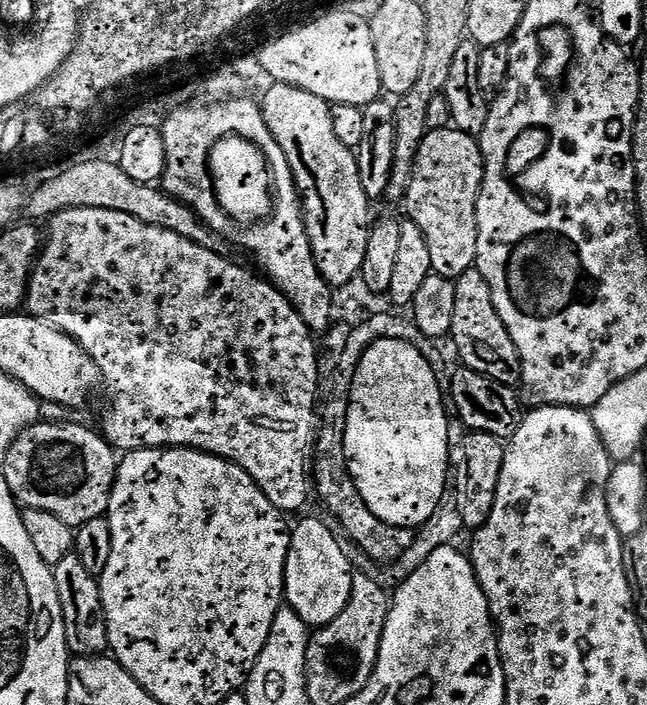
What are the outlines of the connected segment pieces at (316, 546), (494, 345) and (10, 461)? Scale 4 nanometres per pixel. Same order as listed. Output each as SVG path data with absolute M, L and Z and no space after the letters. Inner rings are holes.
M304 520L291 529L292 541L284 571L284 599L287 607L296 611L298 618L309 629L325 628L350 602L354 565L348 561L336 536L320 520Z
M475 270L462 274L456 281L454 322L450 340L456 343L456 352L460 355L459 363L463 367L478 370L478 374L486 374L503 384L516 386L521 383L518 346L514 346L514 338L510 338L494 306L494 298L490 294L486 278L482 278L482 274Z
M41 422L33 424L31 428L27 428L25 432L14 442L14 446L10 446L10 454L6 454L6 462L2 465L2 475L6 478L6 482L10 486L13 496L24 508L37 508L38 510L46 510L50 514L54 514L54 518L62 518L62 522L69 524L73 530L77 530L84 523L90 522L91 519L103 517L108 511L108 503L112 497L112 485L116 482L116 469L118 467L118 456L115 451L106 456L96 456L96 466L92 462L92 472L96 472L96 484L82 484L82 508L78 500L60 500L54 496L46 496L46 494L38 494L26 478L20 478L18 474L22 470L26 470L26 462L28 456L40 450L48 450L51 444L60 444L60 442L76 442L80 440L80 446L84 446L84 442L90 442L90 434L93 431L91 427L82 426L80 424L47 424Z

